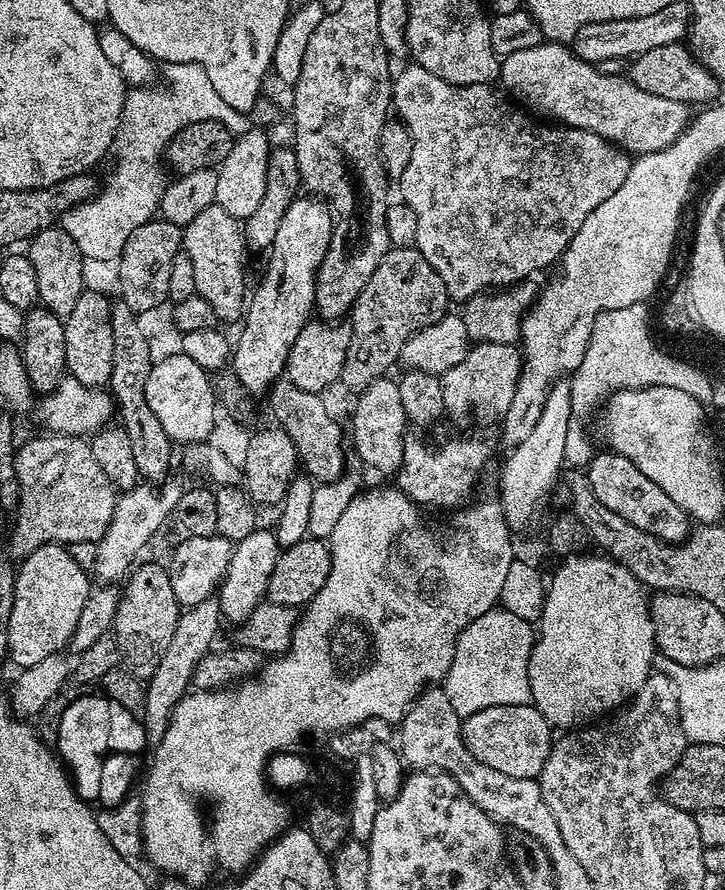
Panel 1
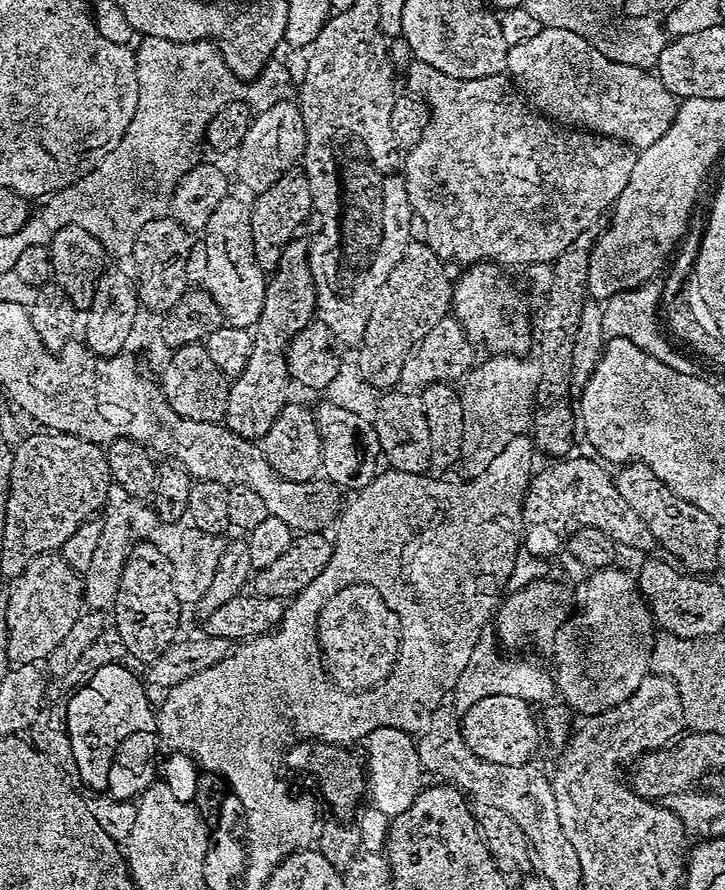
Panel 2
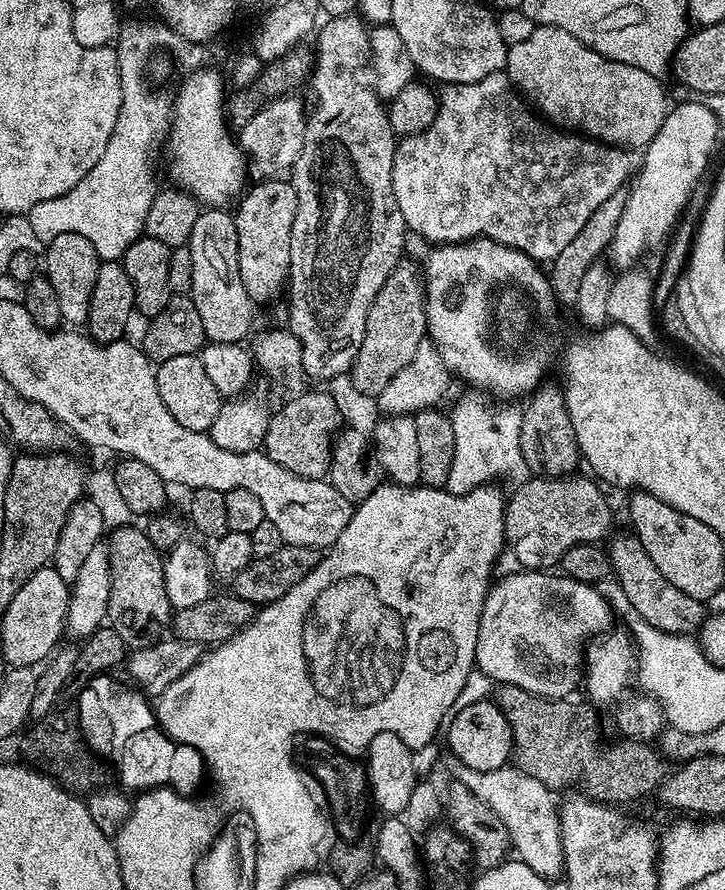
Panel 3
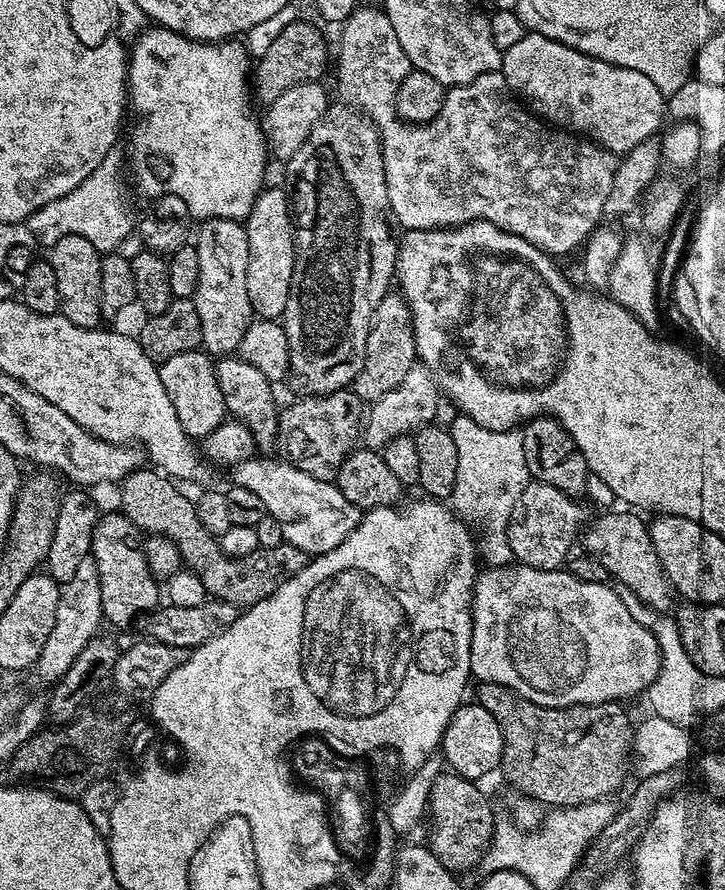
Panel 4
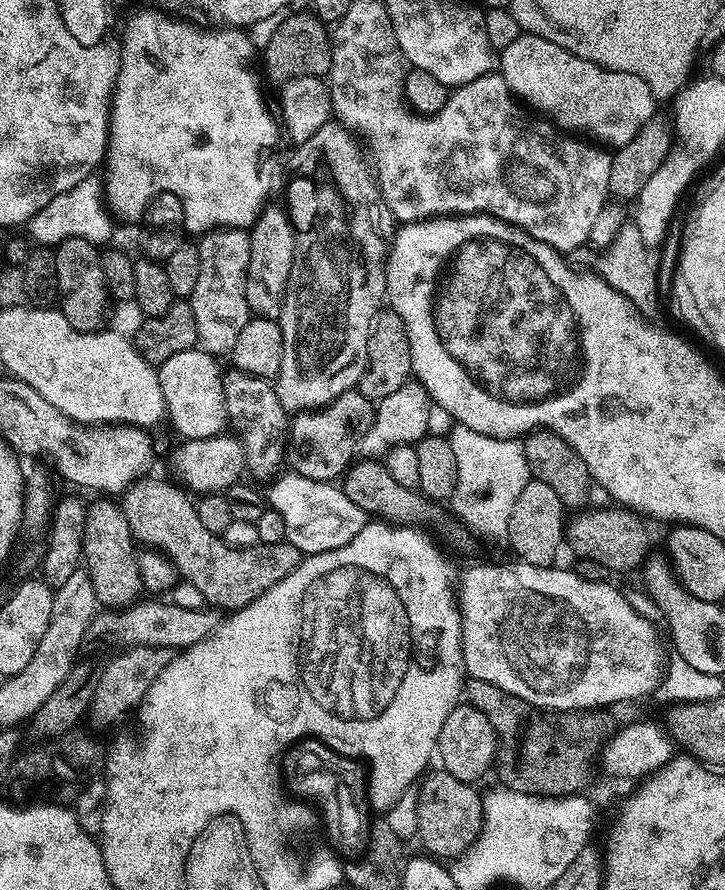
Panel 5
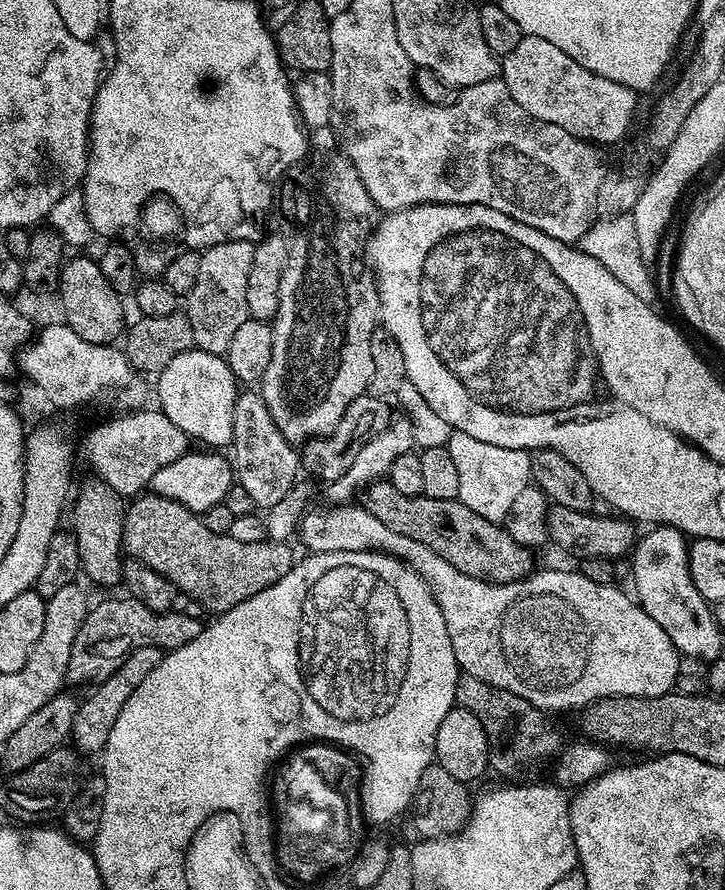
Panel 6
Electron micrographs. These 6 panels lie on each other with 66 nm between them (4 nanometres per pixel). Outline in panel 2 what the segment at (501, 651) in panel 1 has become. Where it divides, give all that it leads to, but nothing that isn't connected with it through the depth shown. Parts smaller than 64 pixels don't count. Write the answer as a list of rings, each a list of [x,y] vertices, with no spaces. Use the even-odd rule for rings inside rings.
[[[486,630],[475,644],[466,670],[463,671],[461,678],[458,678],[458,682],[450,693],[450,702],[454,704],[457,715],[462,716],[466,710],[470,710],[483,698],[496,696],[517,697],[529,704],[538,702],[544,704],[543,706],[552,706],[557,703],[558,693],[553,679],[540,680],[539,670],[524,660],[504,662],[497,649],[499,650],[495,633]]]

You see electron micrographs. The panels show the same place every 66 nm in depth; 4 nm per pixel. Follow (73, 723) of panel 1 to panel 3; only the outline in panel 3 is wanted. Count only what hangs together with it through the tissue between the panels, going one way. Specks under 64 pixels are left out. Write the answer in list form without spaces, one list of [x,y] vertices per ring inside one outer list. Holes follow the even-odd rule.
[[[108,674],[93,677],[87,687],[77,693],[76,724],[81,739],[87,744],[89,751],[98,756],[100,753],[110,753],[112,748],[114,750],[116,745],[128,740],[132,734],[150,730],[158,724],[155,709],[150,702],[146,702],[147,697],[141,691],[134,689],[136,692],[122,686],[112,678],[114,677]]]

